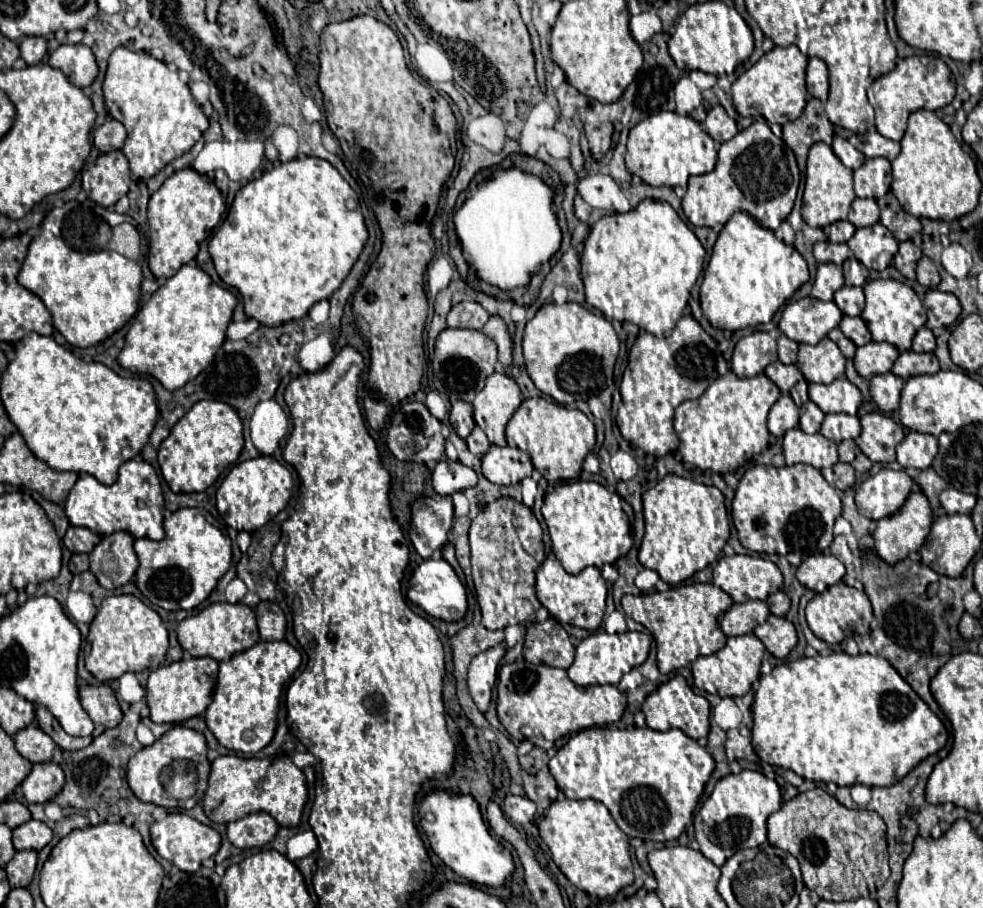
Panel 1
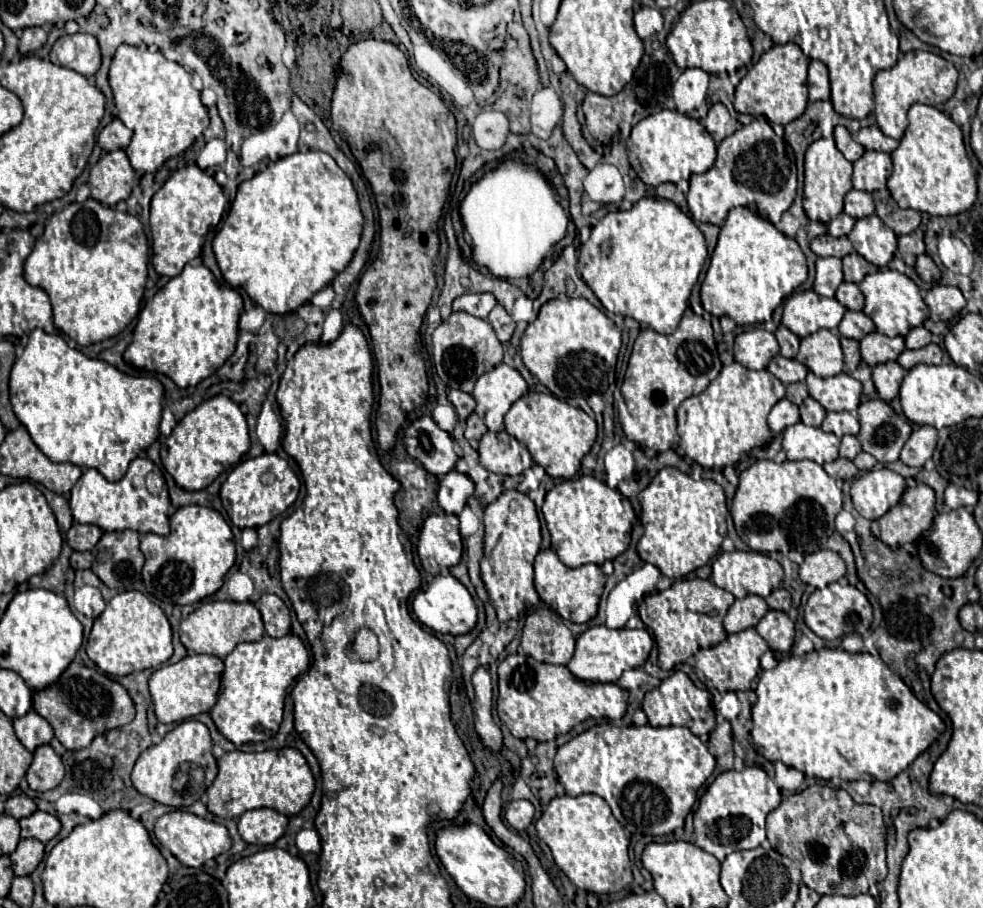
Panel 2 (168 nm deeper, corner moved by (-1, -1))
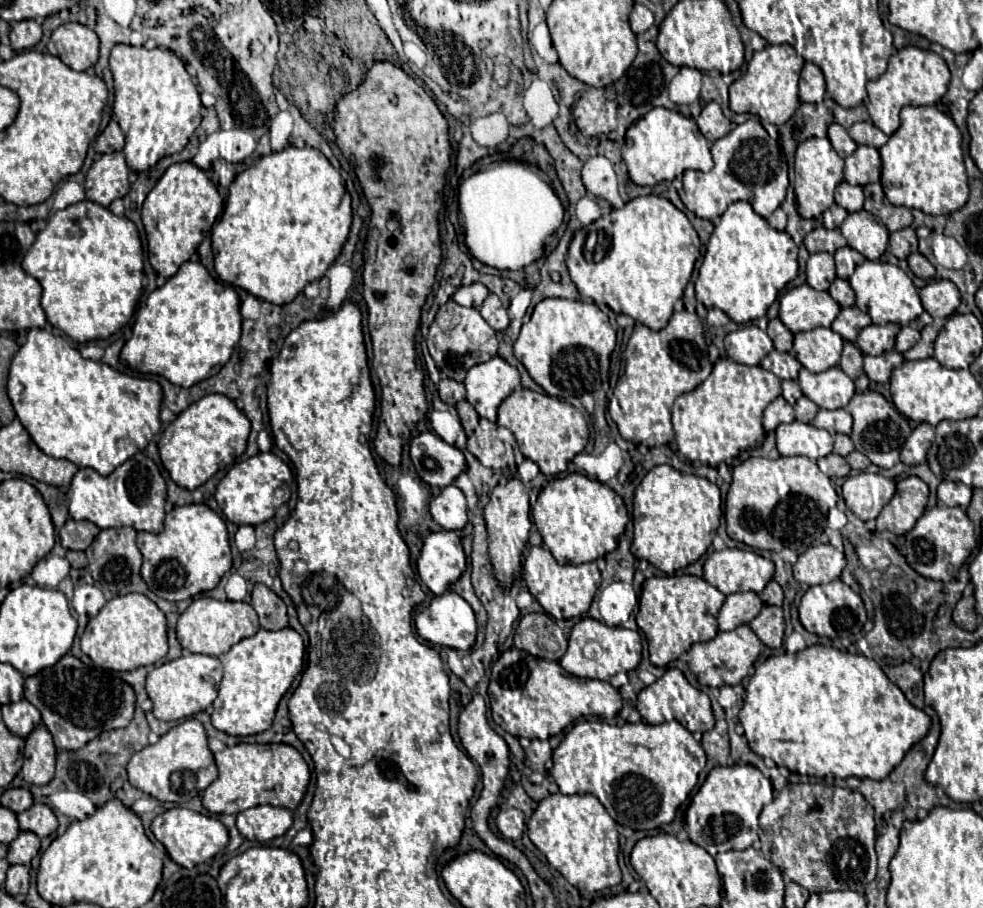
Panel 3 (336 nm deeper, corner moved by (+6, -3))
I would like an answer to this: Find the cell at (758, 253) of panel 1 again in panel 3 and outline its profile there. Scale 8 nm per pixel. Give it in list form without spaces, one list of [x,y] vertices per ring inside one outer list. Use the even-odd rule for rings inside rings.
[[[732,202],[720,216],[700,266],[696,298],[706,308],[720,308],[734,322],[746,324],[766,316],[778,292],[798,274],[798,246],[788,232],[772,228],[748,202]]]

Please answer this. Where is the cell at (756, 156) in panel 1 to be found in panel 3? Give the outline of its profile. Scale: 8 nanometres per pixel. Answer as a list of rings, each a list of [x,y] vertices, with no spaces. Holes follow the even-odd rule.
[[[746,120],[738,124],[730,134],[712,144],[714,168],[710,172],[684,172],[684,206],[700,218],[722,216],[728,204],[746,200],[752,204],[756,214],[770,218],[770,214],[784,202],[788,190],[788,166],[780,144],[768,136],[758,120]]]

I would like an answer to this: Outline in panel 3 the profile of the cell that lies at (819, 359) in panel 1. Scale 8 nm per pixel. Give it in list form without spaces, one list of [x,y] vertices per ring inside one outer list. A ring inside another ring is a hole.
[[[814,328],[808,332],[794,334],[792,354],[810,372],[824,372],[832,366],[838,366],[842,344],[842,336],[838,336],[834,330]]]

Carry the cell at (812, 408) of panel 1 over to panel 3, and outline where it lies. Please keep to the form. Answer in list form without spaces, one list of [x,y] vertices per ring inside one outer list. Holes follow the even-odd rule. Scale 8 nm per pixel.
[[[802,396],[802,398],[794,404],[794,410],[796,410],[796,420],[798,420],[798,422],[810,424],[810,422],[814,420],[816,412],[818,412],[818,406],[816,406],[812,400],[808,400],[806,396]]]

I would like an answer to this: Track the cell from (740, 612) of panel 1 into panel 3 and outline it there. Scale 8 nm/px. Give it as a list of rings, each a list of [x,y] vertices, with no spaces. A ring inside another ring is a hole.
[[[736,592],[726,596],[718,614],[720,630],[734,630],[740,624],[750,624],[762,610],[762,600],[756,592]]]

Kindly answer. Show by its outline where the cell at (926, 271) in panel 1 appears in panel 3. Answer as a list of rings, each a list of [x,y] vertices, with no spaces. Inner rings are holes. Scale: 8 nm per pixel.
[[[914,252],[914,254],[908,256],[908,266],[910,266],[910,270],[912,270],[918,278],[924,278],[924,280],[934,278],[934,274],[936,274],[934,266],[932,266],[920,252]]]

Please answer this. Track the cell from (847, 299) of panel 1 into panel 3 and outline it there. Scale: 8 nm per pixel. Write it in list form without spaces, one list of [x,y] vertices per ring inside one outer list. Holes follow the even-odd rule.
[[[836,278],[830,288],[828,288],[830,296],[840,304],[840,306],[852,306],[854,304],[854,290],[850,288],[850,282],[848,280],[842,280],[842,278]]]

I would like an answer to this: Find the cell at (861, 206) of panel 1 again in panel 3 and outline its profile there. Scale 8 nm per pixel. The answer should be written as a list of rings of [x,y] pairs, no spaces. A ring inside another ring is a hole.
[[[842,180],[838,184],[838,188],[834,192],[834,198],[836,198],[836,204],[846,208],[848,212],[858,212],[858,210],[862,210],[862,204],[864,204],[862,188],[846,184],[846,180]]]

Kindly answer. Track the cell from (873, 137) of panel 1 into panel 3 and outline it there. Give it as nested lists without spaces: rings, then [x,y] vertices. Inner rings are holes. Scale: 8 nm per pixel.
[[[856,122],[848,134],[852,136],[852,140],[856,144],[866,144],[866,146],[874,146],[874,148],[880,148],[888,142],[888,136],[876,128],[872,122]]]

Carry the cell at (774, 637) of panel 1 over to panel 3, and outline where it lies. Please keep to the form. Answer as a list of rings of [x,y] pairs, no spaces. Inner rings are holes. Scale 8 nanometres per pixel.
[[[764,606],[762,612],[750,622],[754,634],[768,646],[780,648],[784,638],[784,616],[780,606]]]

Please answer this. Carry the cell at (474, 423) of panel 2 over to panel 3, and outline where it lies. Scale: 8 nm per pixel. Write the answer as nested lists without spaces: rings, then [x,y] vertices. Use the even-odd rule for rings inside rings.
[[[460,400],[456,404],[456,410],[458,410],[458,416],[462,420],[462,426],[464,426],[466,434],[472,434],[474,428],[476,428],[476,424],[478,424],[478,414],[474,412],[474,408],[466,400]]]

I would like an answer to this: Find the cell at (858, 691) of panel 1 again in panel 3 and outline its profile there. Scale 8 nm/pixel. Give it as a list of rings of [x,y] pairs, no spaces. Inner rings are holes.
[[[822,644],[808,646],[796,654],[770,656],[764,664],[756,666],[738,718],[750,748],[758,756],[768,756],[776,766],[786,766],[790,772],[816,778],[858,776],[882,780],[930,728],[930,718],[906,700],[902,690],[886,678],[874,660]]]

